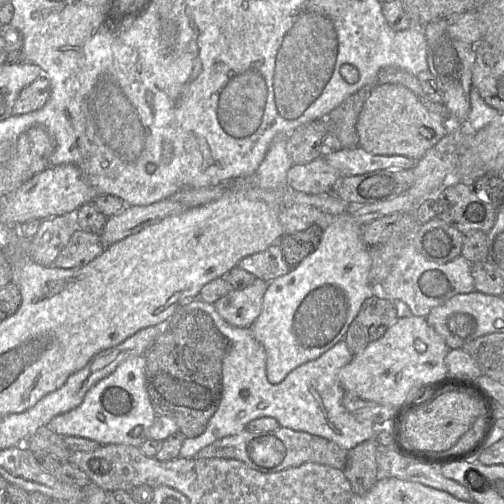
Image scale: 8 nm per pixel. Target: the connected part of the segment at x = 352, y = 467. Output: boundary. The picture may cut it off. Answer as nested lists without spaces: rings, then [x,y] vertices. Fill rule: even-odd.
[[[370,439],[348,451],[344,473],[356,495],[365,495],[379,481],[377,445],[375,439]]]

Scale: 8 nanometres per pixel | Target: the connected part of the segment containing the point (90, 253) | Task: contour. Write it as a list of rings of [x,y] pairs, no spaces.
[[[76,229],[53,266],[63,269],[82,267],[105,251],[100,235]]]

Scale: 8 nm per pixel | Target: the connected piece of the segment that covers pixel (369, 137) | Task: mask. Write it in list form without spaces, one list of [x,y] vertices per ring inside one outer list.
[[[381,84],[375,87],[358,116],[356,124],[358,146],[371,154],[401,155],[420,159],[446,133],[444,121],[429,112],[416,95],[401,84]]]

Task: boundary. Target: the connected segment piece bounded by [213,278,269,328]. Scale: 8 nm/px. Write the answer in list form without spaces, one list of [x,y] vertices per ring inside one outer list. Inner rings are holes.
[[[256,278],[242,290],[233,289],[213,305],[219,315],[230,325],[249,328],[262,311],[262,301],[268,282]]]

